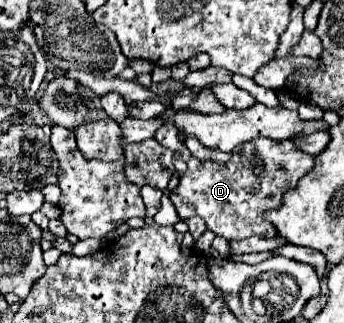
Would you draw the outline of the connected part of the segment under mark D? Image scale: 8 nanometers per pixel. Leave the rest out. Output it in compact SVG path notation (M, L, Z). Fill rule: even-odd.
M264 138L250 140L232 152L226 164L202 162L192 158L188 170L180 174L180 184L170 196L180 218L200 216L208 230L226 240L242 240L252 234L276 236L274 224L264 220L264 208L280 204L280 188L292 188L304 172L310 172L314 156L294 146L294 156L284 156L284 144L264 144Z

